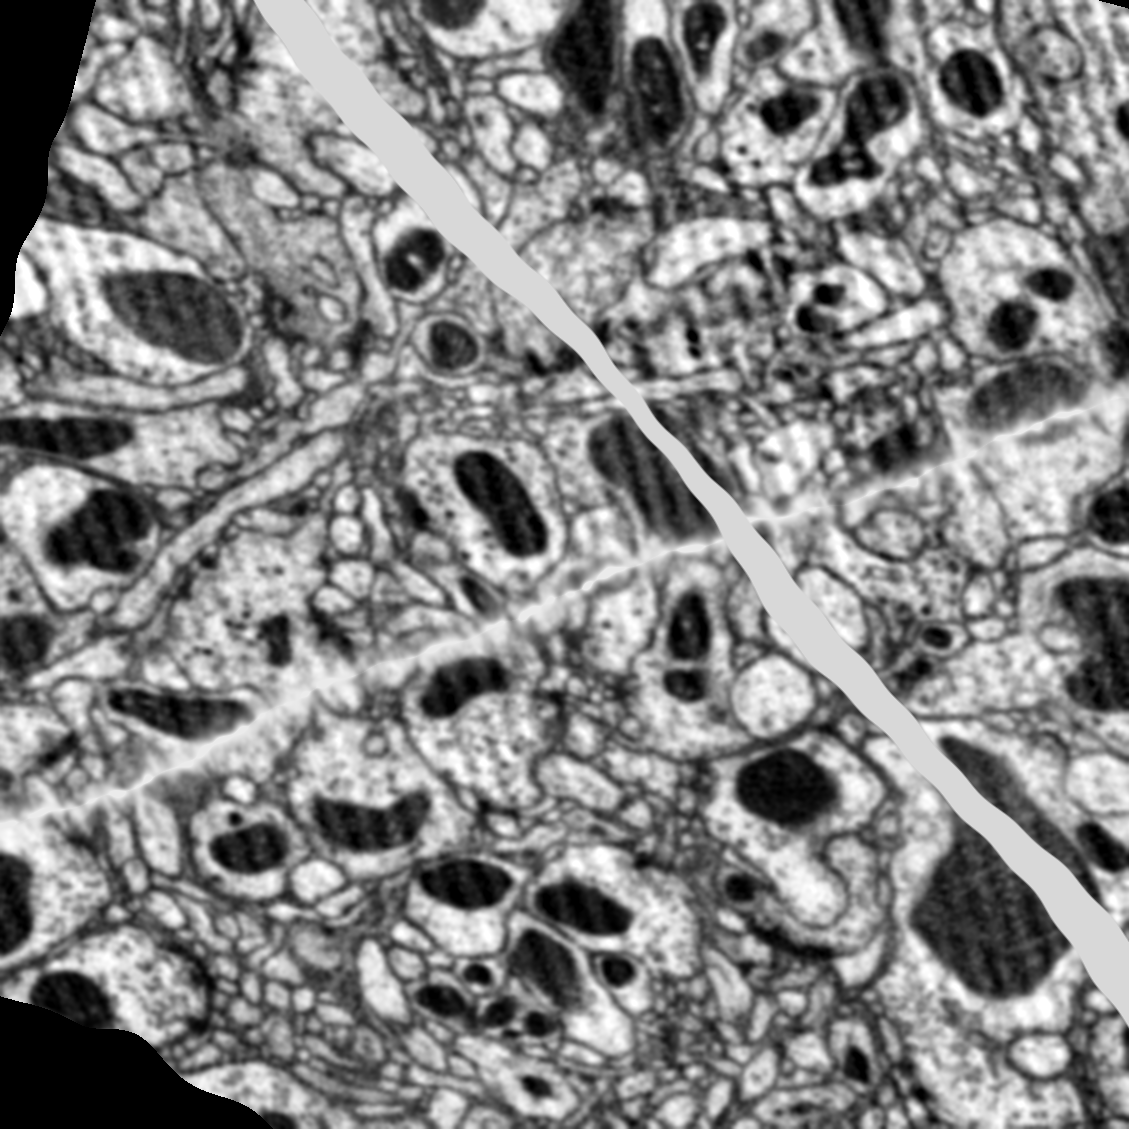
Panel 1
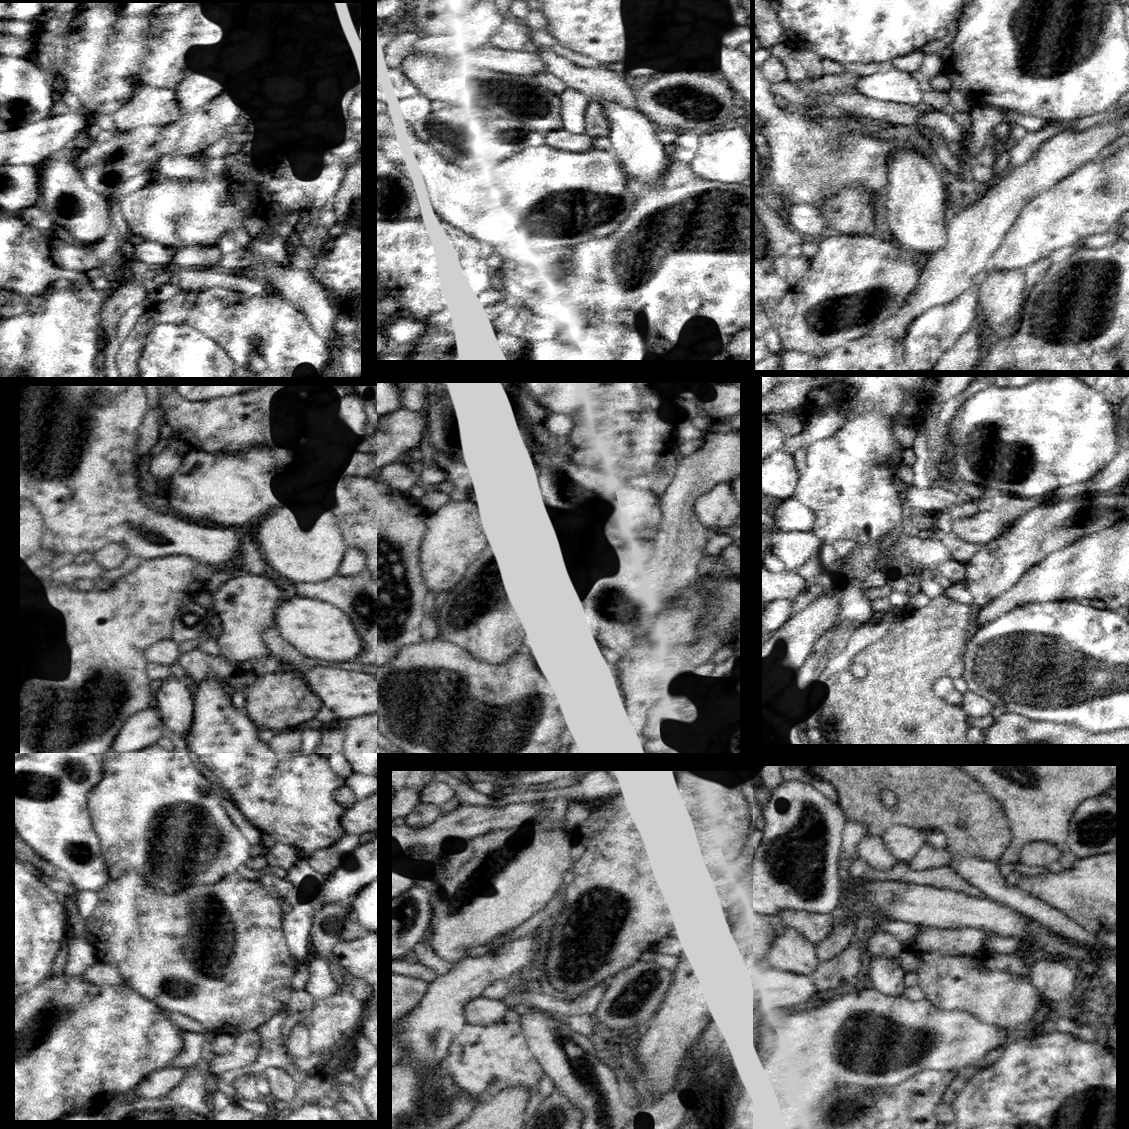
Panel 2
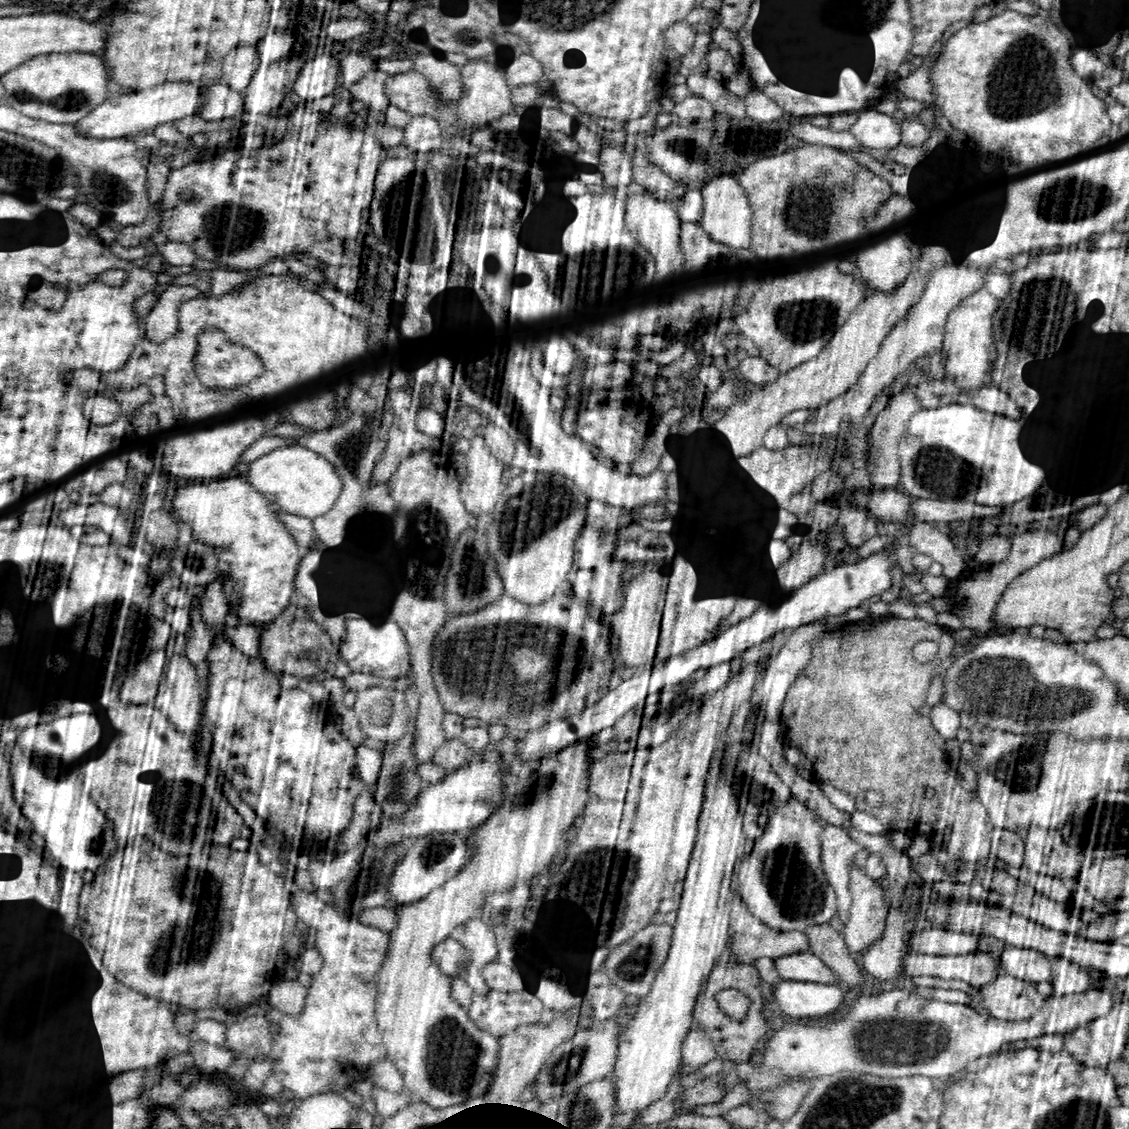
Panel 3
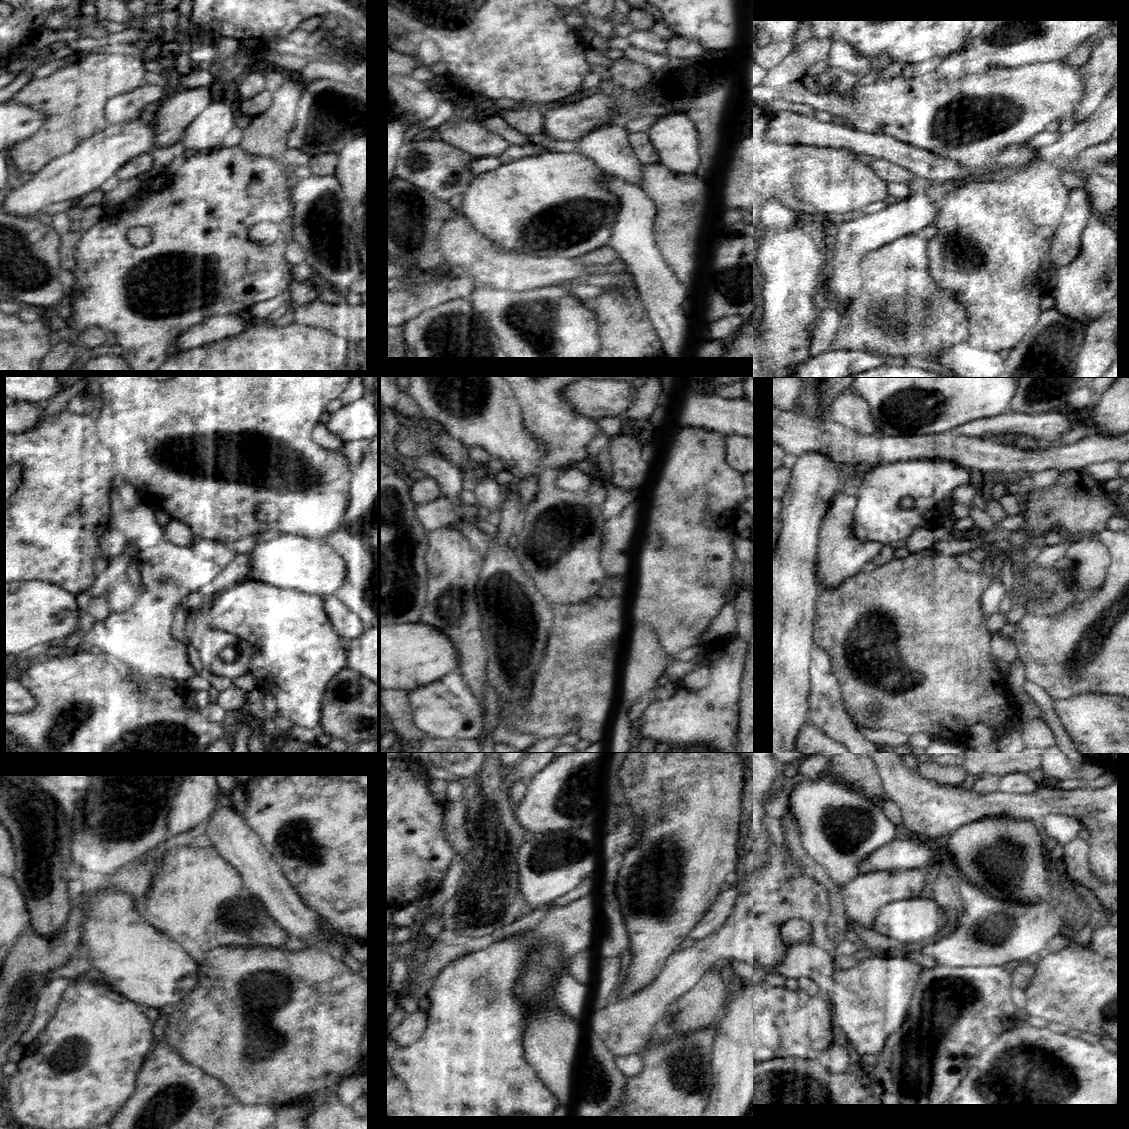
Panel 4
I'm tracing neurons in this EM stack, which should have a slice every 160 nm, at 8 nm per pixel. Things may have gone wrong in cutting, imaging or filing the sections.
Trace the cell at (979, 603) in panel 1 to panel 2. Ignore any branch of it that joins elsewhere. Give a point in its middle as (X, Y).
(175, 701)

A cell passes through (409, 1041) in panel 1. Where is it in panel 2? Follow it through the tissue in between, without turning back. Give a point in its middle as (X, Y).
(598, 84)

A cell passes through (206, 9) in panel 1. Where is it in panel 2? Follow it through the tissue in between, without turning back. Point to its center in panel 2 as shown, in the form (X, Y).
(1055, 981)

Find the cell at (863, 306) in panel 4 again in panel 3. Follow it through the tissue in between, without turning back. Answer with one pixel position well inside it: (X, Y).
(968, 341)

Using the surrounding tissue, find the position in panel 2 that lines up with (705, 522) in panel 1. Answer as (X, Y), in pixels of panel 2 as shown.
(385, 699)

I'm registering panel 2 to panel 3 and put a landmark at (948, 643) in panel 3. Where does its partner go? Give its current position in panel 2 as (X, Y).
(984, 623)

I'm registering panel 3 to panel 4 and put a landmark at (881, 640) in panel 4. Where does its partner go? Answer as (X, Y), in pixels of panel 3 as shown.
(846, 697)

